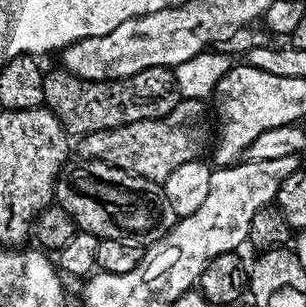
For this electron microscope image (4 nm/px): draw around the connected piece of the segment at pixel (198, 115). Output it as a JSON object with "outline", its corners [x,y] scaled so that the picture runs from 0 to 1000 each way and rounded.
{"outline":[[[595,319],[539,384],[454,391],[389,417],[327,423],[261,453],[268,518],[346,528],[497,593],[536,596],[572,547],[641,528],[690,463],[690,358],[660,322]]]}

